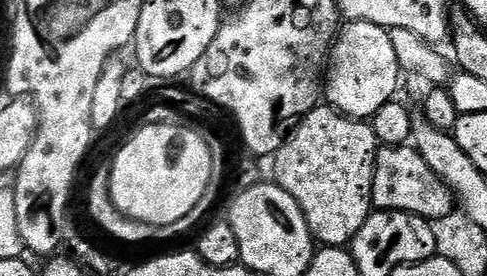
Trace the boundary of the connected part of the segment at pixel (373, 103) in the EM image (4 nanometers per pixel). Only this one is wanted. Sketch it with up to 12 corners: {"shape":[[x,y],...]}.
{"shape":[[350,21],[324,75],[329,106],[373,120],[397,96],[387,28]]}

